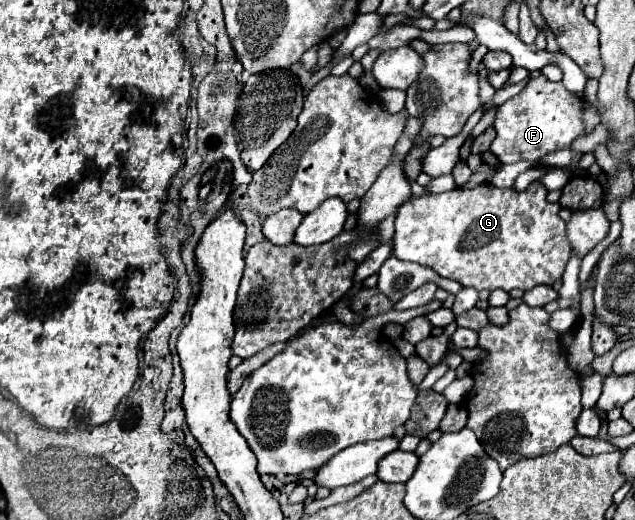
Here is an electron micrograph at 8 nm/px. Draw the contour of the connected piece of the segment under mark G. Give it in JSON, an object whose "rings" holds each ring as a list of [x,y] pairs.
{"rings":[[[533,182],[529,184],[527,190],[523,192],[517,192],[515,188],[497,188],[493,184],[481,184],[477,188],[471,188],[471,190],[461,190],[461,188],[455,188],[451,192],[443,192],[443,194],[431,194],[431,196],[425,196],[425,198],[411,198],[409,202],[405,202],[399,212],[397,212],[397,218],[395,218],[395,238],[393,238],[393,254],[401,260],[409,260],[409,262],[417,262],[421,266],[429,266],[433,268],[437,274],[441,274],[443,278],[449,278],[449,280],[457,280],[459,284],[463,286],[471,286],[475,290],[513,290],[513,288],[521,288],[521,290],[529,290],[537,284],[553,284],[555,280],[559,280],[563,276],[563,270],[569,262],[569,256],[571,256],[571,248],[569,248],[569,242],[567,242],[567,228],[565,228],[565,222],[559,218],[559,210],[561,206],[559,204],[551,204],[547,200],[547,194],[549,190],[541,184],[541,182]]]}

